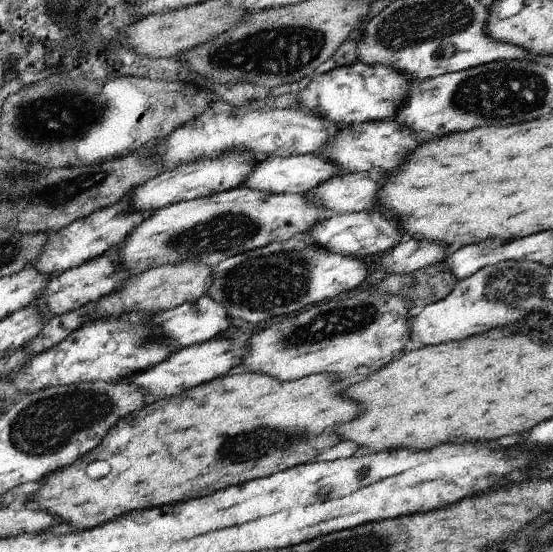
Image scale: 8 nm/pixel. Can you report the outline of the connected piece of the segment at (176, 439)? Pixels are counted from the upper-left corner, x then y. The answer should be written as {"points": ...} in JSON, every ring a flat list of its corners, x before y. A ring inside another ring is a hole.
{"points":[[247,371,225,374,179,396,157,400,121,418,103,442,73,466,49,474,47,482,31,493,35,498,28,504,37,502,41,510,57,514,77,528,93,528,123,512,213,494,251,478,309,463,317,452,339,442,335,428,360,414,354,400,331,390,337,381,333,375,318,374,283,382],[95,460,105,460,111,468,101,480,91,480,85,474,85,466]]}

